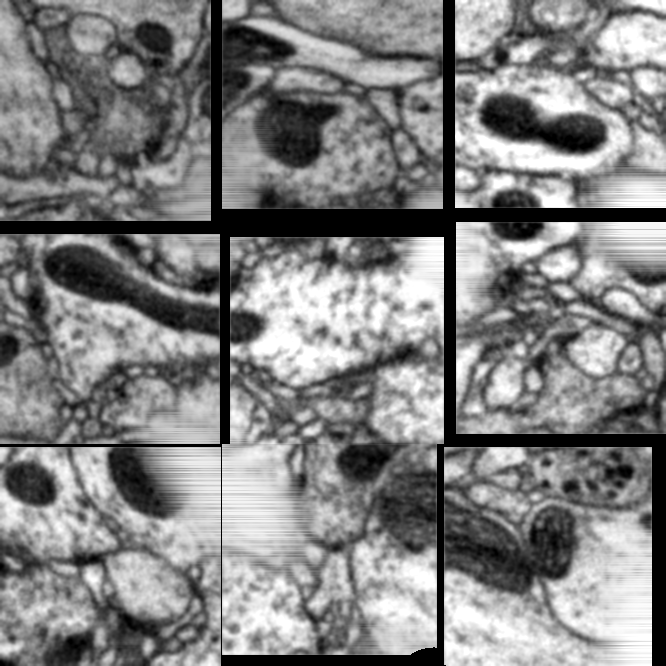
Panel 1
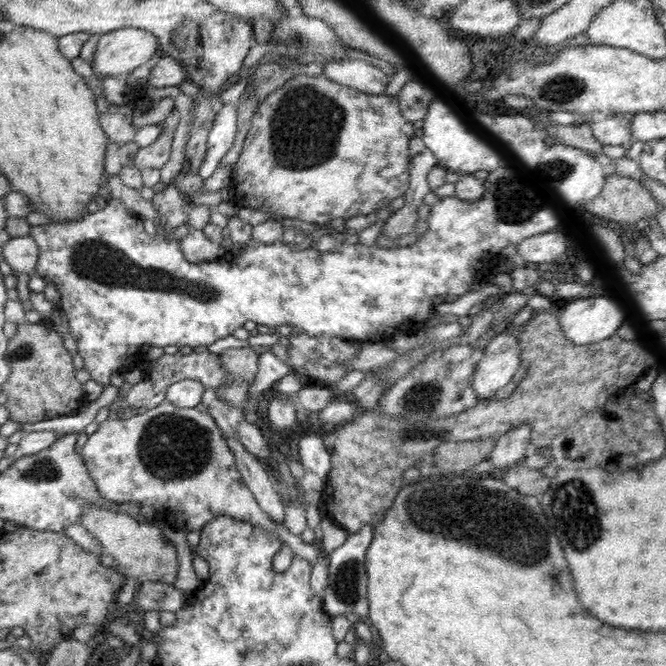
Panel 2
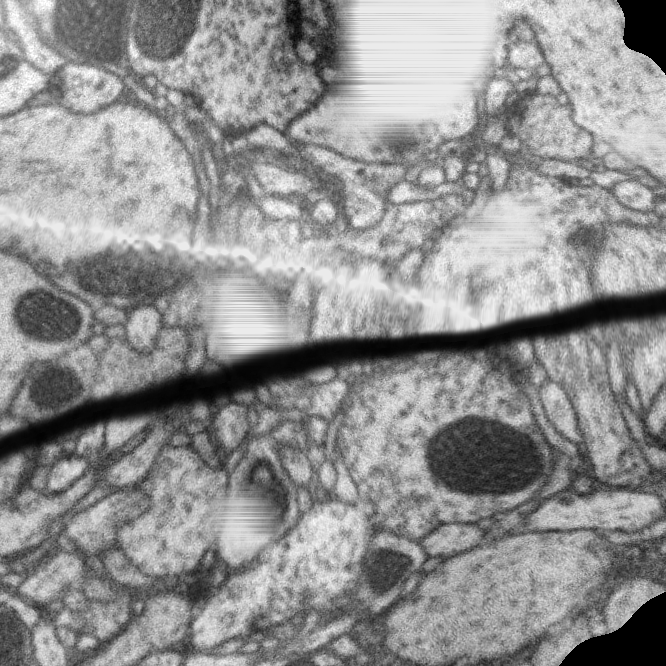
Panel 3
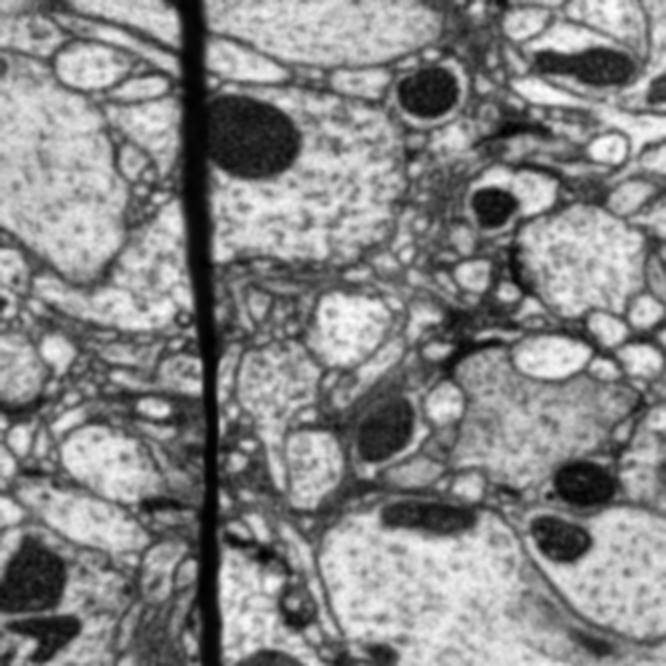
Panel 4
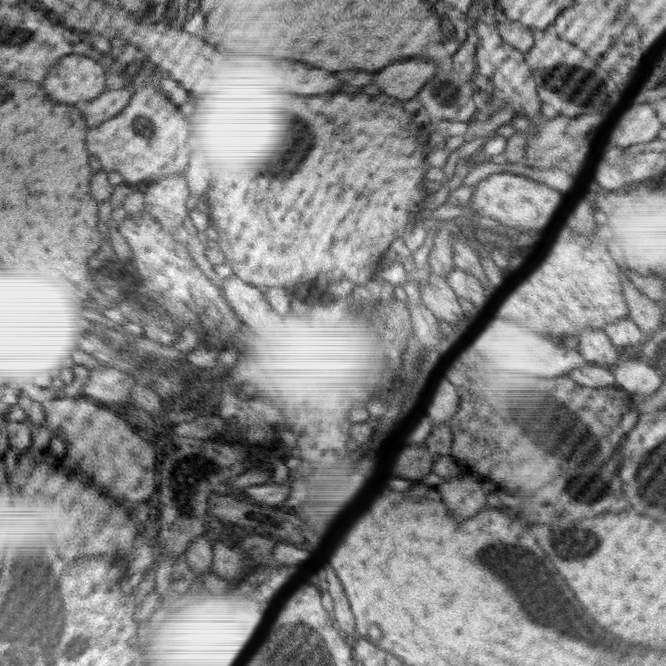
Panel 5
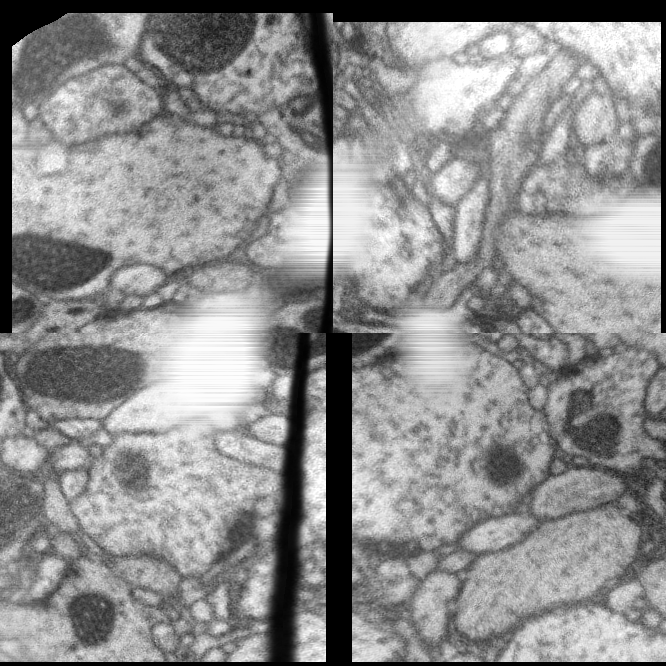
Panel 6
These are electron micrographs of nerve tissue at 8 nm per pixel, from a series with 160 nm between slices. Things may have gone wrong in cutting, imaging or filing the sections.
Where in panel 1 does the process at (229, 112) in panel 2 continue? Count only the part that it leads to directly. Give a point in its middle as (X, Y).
(149, 171)

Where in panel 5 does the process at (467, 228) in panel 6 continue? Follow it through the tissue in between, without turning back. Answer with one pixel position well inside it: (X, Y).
(112, 384)

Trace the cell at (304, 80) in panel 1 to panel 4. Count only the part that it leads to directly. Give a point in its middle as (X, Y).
(369, 84)

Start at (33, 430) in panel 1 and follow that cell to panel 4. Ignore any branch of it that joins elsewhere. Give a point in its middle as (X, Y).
(20, 377)

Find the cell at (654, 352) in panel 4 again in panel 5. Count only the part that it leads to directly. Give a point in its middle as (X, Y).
(639, 378)

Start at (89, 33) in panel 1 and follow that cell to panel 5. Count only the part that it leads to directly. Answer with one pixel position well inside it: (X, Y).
(73, 79)

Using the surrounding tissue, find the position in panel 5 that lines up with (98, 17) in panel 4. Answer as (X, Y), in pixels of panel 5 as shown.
(96, 30)

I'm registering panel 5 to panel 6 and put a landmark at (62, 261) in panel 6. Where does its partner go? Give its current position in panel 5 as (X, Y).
(504, 573)

